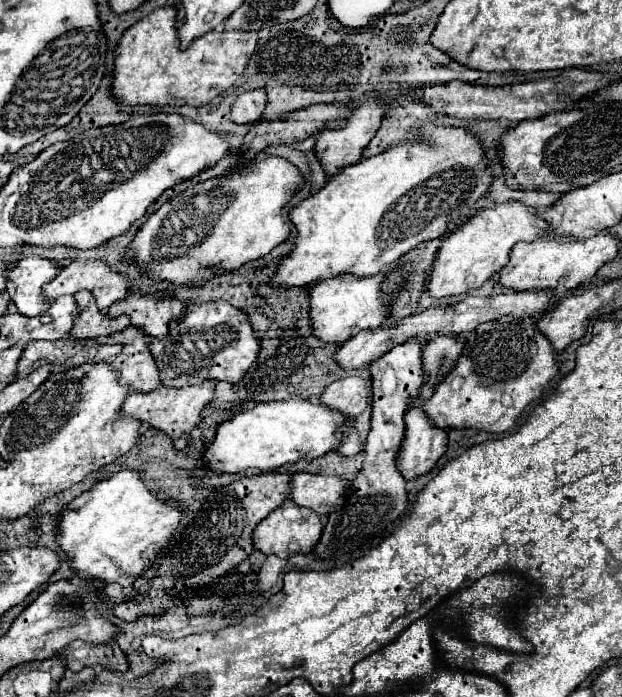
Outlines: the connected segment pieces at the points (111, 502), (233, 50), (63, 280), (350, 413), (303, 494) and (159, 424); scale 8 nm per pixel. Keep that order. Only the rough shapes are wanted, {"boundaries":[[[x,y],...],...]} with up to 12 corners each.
{"boundaries":[[[139,471],[61,511],[57,545],[79,579],[137,577],[179,507]],[[173,5],[119,39],[119,103],[201,107],[243,75],[257,33],[181,51]],[[73,261],[43,295],[55,303],[81,289],[105,313],[129,295],[127,277],[99,261]],[[345,377],[331,383],[319,403],[347,421],[365,411],[367,381]],[[295,473],[291,499],[317,515],[339,511],[349,485]],[[215,383],[129,393],[121,417],[135,417],[187,445]]]}

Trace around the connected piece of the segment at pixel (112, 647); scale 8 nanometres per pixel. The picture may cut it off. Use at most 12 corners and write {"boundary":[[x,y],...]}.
{"boundary":[[73,641],[61,653],[71,671],[83,667],[125,673],[127,655],[115,641]]}

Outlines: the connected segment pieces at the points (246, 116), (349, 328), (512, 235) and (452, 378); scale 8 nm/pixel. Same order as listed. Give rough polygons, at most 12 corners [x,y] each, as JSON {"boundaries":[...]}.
{"boundaries":[[[265,89],[247,91],[231,109],[233,123],[255,123],[265,109]],[[385,273],[339,275],[309,289],[309,321],[343,345],[381,327]],[[509,201],[443,241],[425,289],[479,289],[547,223]],[[533,319],[483,323],[423,411],[503,433],[557,375]]]}

